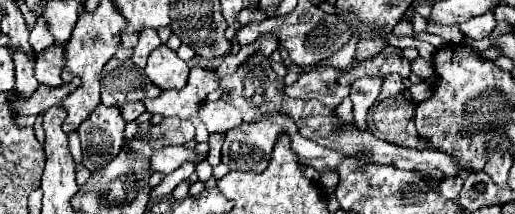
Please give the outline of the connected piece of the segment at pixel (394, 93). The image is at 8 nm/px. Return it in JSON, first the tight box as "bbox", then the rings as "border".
{"bbox":[367,75,429,149],"border":[[[387,75],[383,79],[381,93],[379,93],[377,101],[373,103],[373,107],[369,109],[369,115],[367,115],[369,131],[377,139],[383,139],[383,141],[393,143],[393,145],[411,147],[411,149],[425,149],[425,147],[429,147],[429,143],[425,139],[417,137],[417,129],[415,129],[415,125],[413,125],[411,120],[414,120],[415,123],[415,101],[411,99],[411,95],[405,89],[405,85],[403,85],[399,75]]]}

